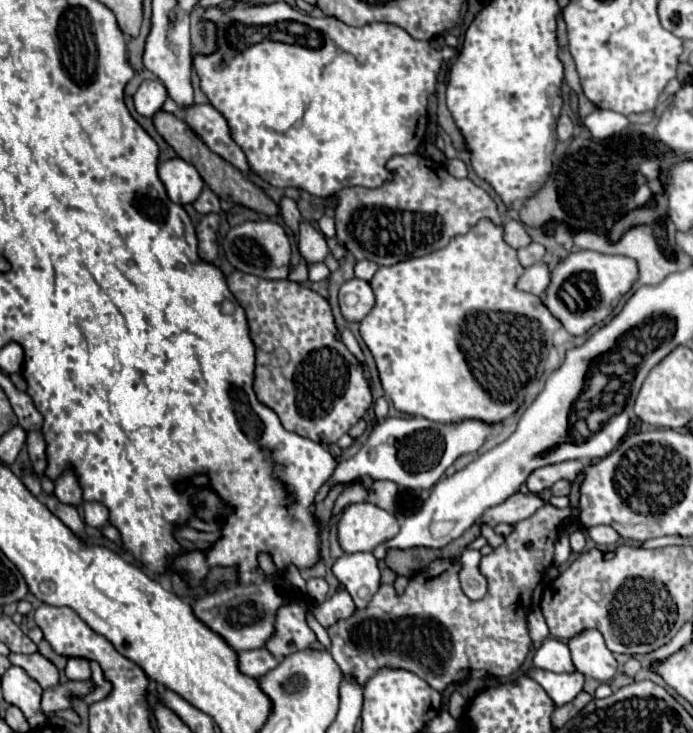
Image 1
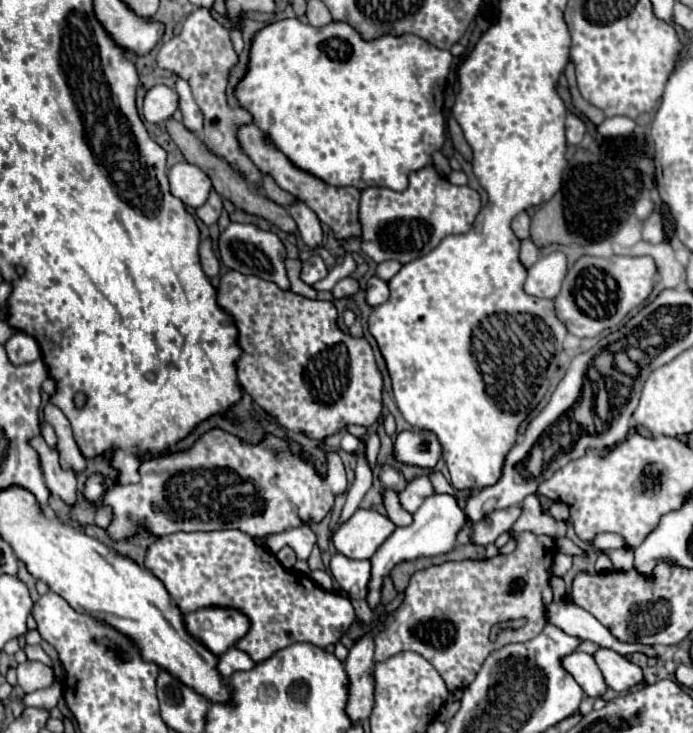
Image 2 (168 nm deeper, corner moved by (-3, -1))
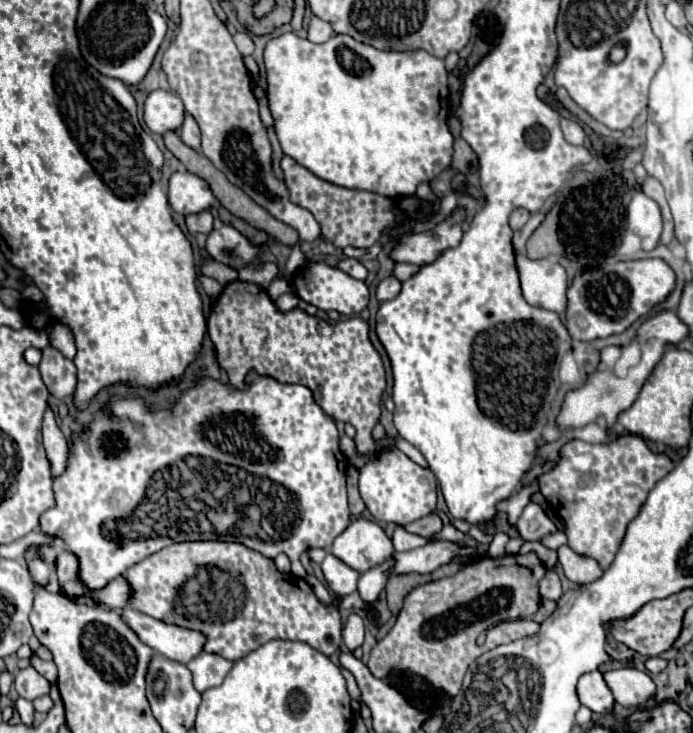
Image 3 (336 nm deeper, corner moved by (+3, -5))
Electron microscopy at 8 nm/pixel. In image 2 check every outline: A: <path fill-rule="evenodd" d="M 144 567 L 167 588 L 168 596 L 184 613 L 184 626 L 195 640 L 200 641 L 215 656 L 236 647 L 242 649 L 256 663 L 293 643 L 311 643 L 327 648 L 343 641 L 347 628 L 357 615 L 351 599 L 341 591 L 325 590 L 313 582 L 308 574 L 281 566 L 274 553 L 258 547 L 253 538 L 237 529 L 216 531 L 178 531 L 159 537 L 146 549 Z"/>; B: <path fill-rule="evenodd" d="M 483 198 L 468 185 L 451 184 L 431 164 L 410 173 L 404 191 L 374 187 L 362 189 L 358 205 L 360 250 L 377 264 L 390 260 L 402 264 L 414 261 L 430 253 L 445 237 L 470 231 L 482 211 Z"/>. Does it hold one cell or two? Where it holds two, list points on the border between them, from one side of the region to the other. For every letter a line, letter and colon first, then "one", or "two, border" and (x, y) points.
A: two, border (184, 614), (202, 607), (237, 608), (250, 622), (250, 628), (236, 643), (236, 646)
B: one

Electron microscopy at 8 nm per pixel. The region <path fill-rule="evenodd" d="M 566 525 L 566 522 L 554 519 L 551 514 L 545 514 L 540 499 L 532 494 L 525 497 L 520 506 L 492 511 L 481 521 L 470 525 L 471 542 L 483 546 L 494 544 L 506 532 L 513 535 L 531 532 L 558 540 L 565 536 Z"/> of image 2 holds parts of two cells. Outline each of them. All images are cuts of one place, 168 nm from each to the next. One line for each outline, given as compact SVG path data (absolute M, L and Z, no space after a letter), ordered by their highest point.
M536 494L525 497L520 507L523 508L523 512L512 525L513 535L531 532L537 535L548 535L556 540L565 536L567 523L554 519L551 514L545 514Z
M520 506L492 511L481 521L470 525L471 542L483 546L494 544L502 533L512 532L512 525L519 519L521 512L523 508Z

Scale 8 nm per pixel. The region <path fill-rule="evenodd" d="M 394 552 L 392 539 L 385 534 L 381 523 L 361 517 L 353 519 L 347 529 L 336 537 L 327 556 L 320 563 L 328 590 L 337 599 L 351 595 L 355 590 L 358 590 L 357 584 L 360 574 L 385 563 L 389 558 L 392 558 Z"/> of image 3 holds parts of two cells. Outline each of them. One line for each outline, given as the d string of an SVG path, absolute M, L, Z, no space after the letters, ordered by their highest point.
M360 517L353 519L347 529L336 537L330 552L341 559L343 563L349 565L351 569L355 569L355 571L362 574L392 558L395 548L393 548L392 539L385 534L381 523Z
M330 551L320 564L325 581L327 581L328 590L337 599L351 595L355 590L358 590L357 584L360 573L351 569L349 565L332 555Z

